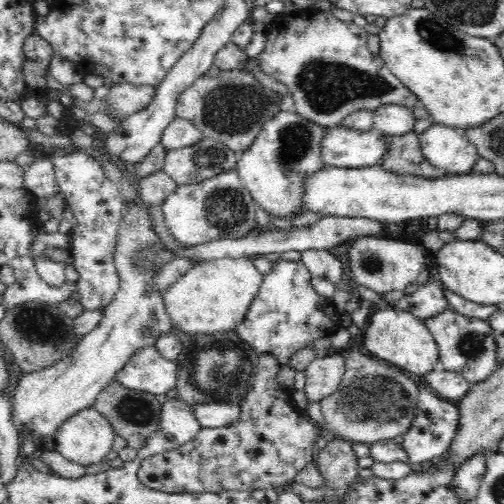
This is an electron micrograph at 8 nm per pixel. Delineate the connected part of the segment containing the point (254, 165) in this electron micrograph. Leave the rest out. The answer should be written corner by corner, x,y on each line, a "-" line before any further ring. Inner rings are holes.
276,112
274,118
262,126
256,140
242,152
236,162
242,186
252,194
260,208
270,212
270,216
290,218
304,212
302,180
326,166
320,154
324,132
324,126
318,126
296,112

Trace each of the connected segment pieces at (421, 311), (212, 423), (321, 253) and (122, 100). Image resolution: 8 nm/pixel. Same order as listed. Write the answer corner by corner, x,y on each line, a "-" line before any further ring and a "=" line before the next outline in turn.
430,278
430,284
420,286
418,292
414,292
412,296
404,296
394,308
406,310
422,320
432,318
436,314
444,314
444,310
450,308
448,300
444,298
444,284
434,280
436,278
=
200,402
200,406
196,408
196,418
204,430
220,430
240,422
242,406
=
306,250
300,254
302,262
310,270
312,278
320,276
330,280
336,286
342,286
342,262
338,256
326,252
326,250
=
112,84
110,94
110,112
118,118
118,124
124,122
130,114
146,110
146,106
156,96
156,88
152,86
136,86
136,84

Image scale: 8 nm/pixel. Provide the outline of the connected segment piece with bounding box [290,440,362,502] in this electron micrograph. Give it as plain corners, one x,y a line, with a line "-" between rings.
330,440
322,450
316,452
316,462
320,466
320,474
326,478
326,488
312,490
292,480
290,490
296,492
302,500
318,502
320,498
332,498
334,502
340,502
340,496
348,494
348,488
352,490
354,482
362,480
358,476
358,458
352,452
350,442

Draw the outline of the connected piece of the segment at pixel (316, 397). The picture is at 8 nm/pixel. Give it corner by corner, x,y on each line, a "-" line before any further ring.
342,354
316,358
306,368
306,396
310,402
322,402
332,396
346,374
346,360

